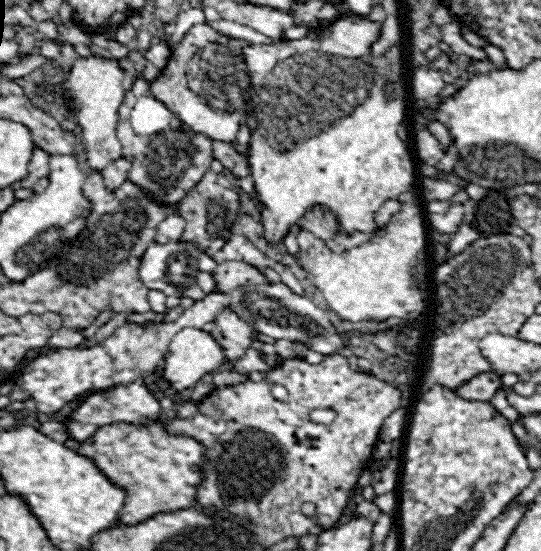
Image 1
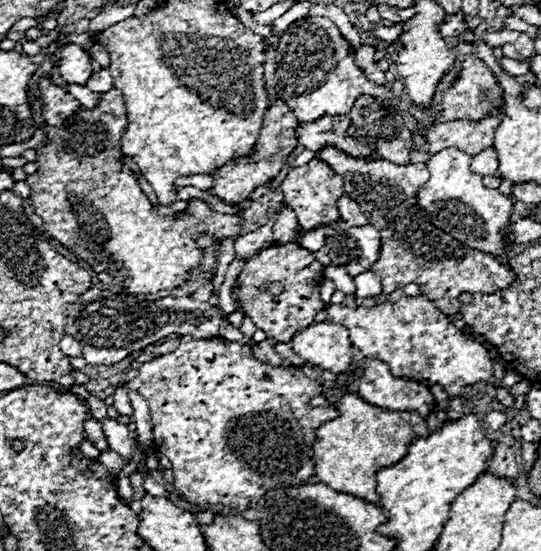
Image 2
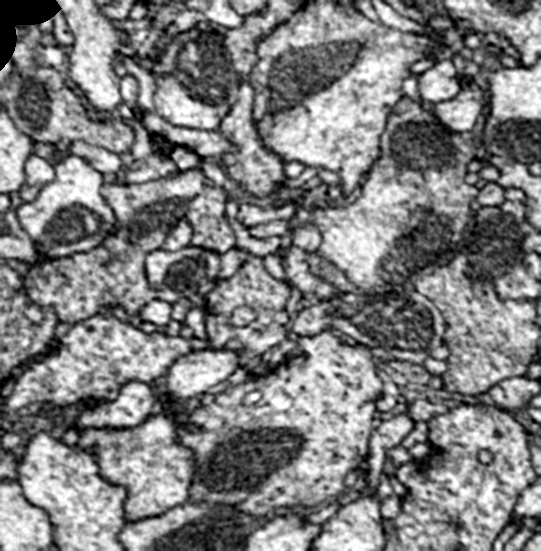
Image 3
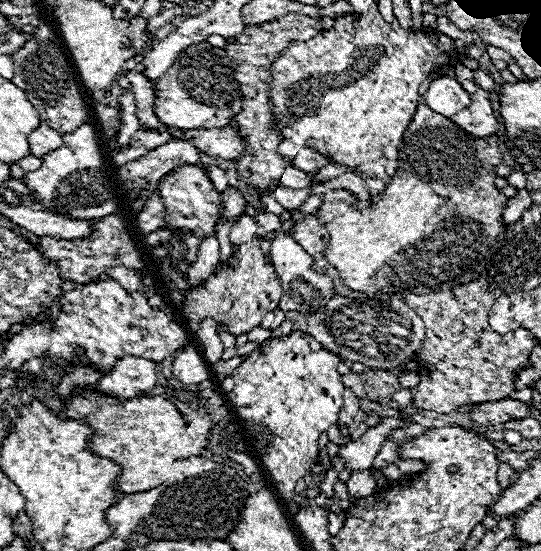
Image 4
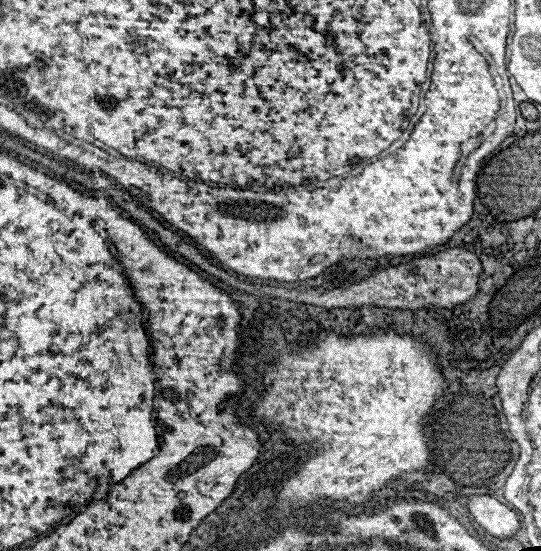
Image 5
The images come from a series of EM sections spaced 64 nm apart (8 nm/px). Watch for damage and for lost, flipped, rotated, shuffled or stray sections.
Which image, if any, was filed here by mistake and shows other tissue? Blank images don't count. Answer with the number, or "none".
5

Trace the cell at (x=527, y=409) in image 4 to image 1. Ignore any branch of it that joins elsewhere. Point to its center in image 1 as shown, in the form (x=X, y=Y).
(x=484, y=387)

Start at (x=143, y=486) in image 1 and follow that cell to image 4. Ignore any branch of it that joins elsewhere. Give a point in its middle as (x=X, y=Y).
(x=145, y=433)

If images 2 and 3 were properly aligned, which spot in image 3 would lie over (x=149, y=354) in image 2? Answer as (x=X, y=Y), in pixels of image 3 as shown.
(x=362, y=352)

